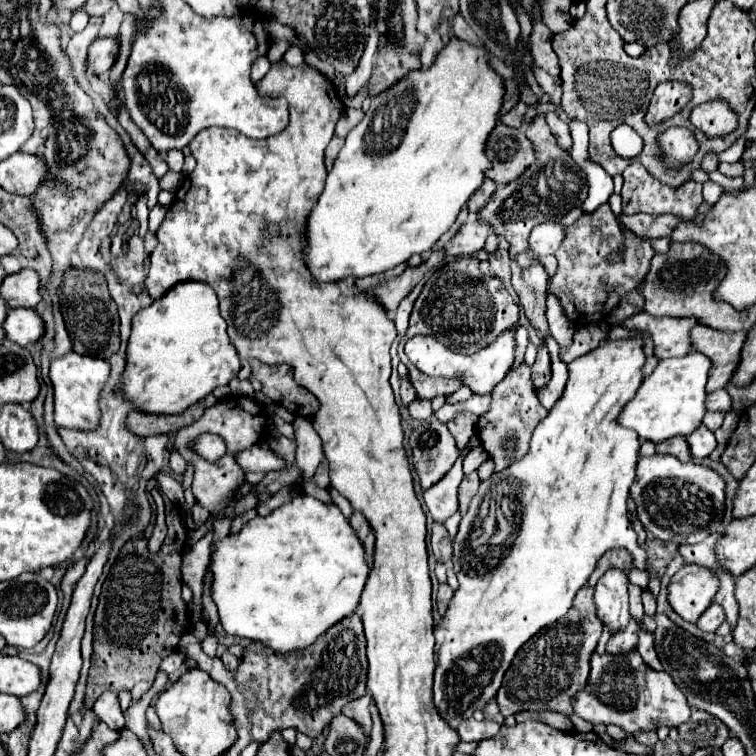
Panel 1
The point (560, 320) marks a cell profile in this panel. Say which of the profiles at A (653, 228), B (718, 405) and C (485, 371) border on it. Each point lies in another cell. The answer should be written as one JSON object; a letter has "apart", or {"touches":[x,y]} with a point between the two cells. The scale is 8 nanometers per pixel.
{"A":"apart","B":"apart","C":"apart"}

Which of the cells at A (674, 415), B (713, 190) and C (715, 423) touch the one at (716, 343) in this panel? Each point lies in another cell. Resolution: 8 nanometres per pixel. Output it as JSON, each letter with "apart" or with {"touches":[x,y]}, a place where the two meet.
{"A":{"touches":[709,369]},"B":"apart","C":"apart"}

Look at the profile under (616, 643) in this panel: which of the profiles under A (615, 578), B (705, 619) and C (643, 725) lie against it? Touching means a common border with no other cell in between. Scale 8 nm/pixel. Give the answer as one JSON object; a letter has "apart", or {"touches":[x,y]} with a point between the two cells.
{"A":{"touches":[622,629]},"B":"apart","C":{"touches":[620,654]}}

